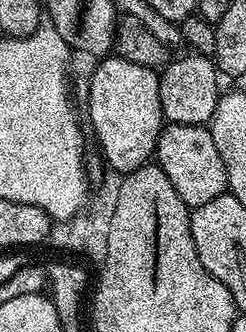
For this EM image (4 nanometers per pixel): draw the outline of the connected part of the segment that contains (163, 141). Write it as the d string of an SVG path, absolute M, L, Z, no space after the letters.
M165 124L154 157L160 169L166 171L166 179L174 183L174 191L178 191L189 207L210 203L210 199L222 195L228 188L226 167L222 163L222 155L218 155L218 147L214 147L211 128L203 125Z

